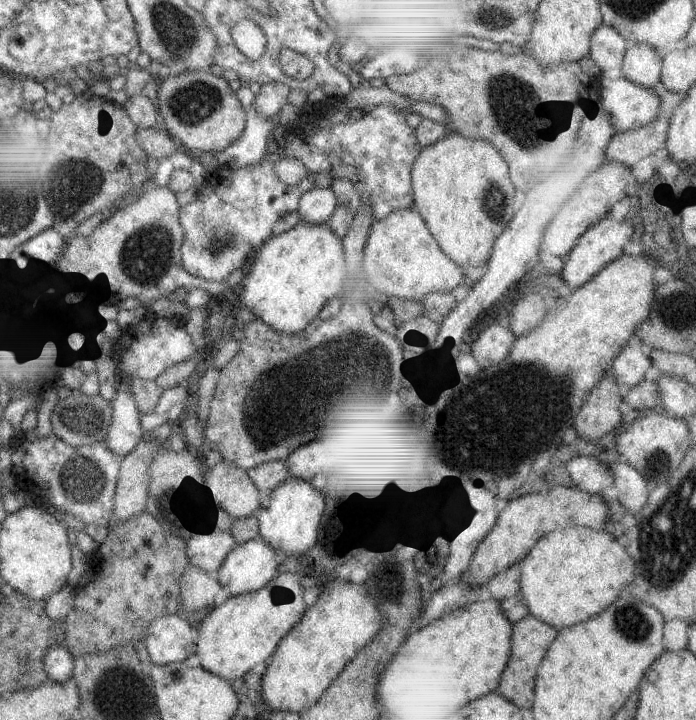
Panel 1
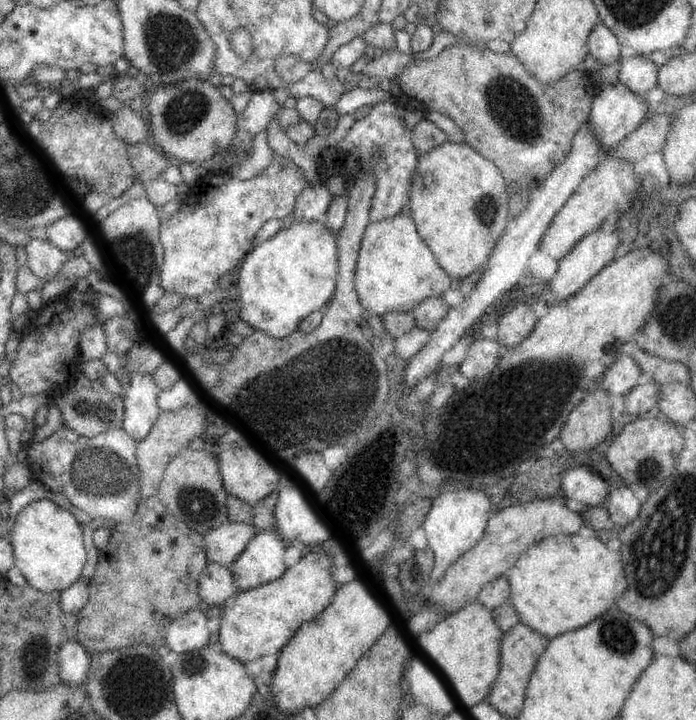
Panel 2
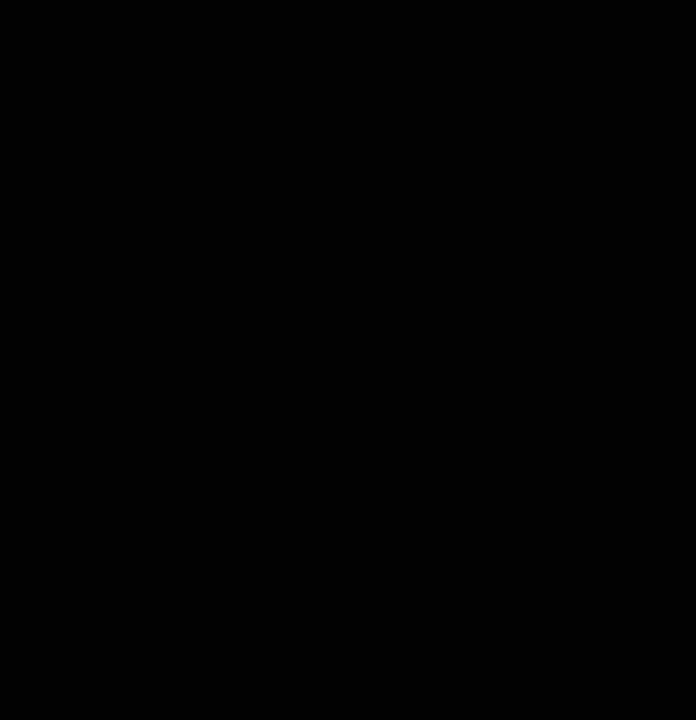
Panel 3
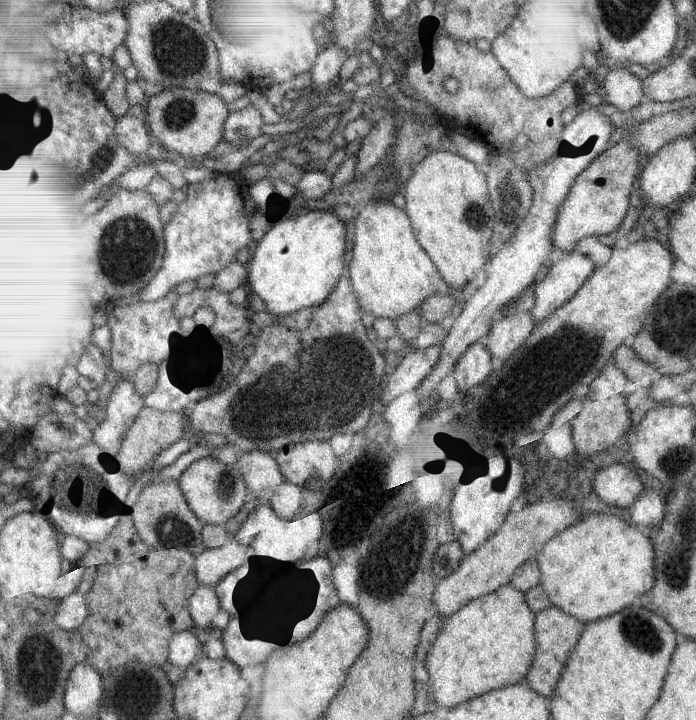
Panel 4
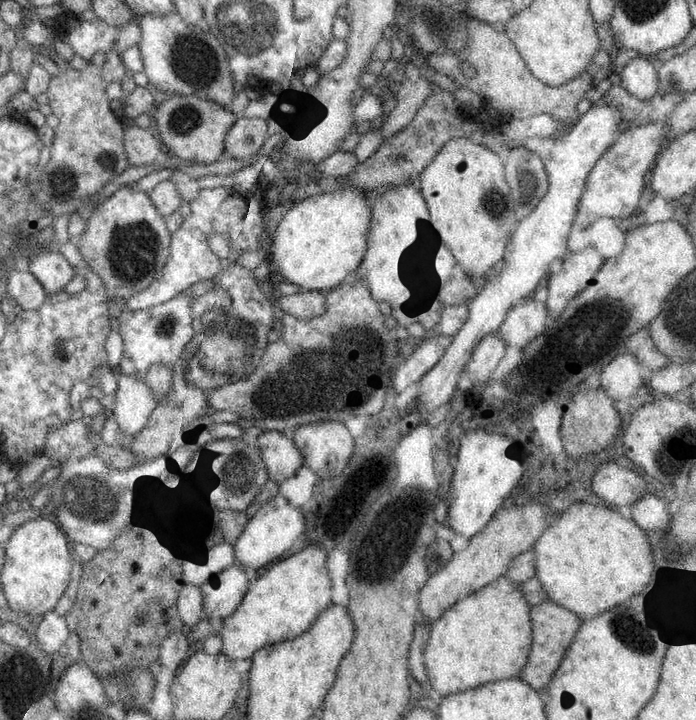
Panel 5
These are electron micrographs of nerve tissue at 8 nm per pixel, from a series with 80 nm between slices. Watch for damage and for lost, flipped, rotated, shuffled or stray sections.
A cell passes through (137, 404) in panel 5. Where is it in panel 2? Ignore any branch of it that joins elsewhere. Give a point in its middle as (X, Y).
(140, 411)

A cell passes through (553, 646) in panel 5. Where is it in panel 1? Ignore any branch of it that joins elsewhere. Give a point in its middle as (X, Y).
(530, 638)

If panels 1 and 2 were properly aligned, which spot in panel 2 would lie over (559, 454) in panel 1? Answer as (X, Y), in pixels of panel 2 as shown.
(548, 462)

